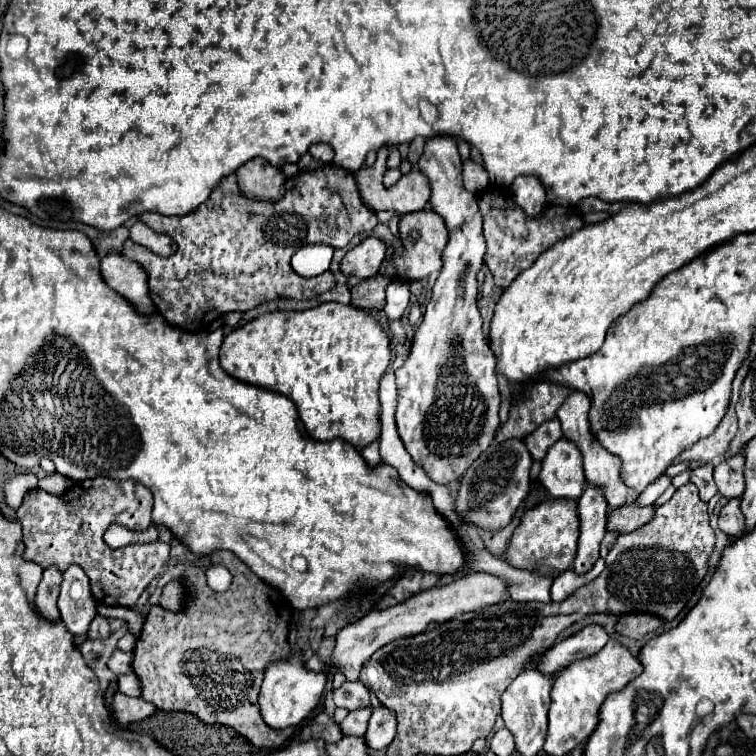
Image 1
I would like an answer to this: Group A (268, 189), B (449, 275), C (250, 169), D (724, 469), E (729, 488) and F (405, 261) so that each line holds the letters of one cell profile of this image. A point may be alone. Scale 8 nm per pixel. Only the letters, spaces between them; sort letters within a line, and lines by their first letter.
A C
B
D E
F

